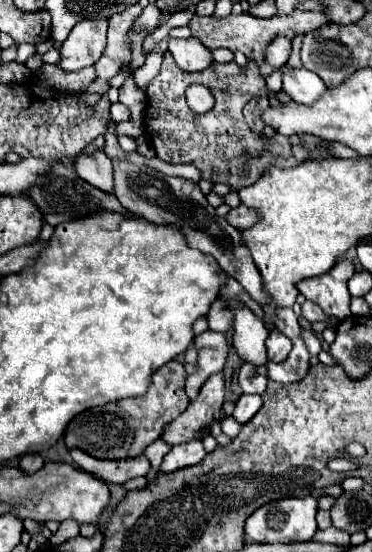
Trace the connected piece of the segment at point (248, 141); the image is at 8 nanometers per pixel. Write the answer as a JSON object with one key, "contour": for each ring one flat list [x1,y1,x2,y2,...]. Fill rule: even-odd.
{"contour":[[169,52,163,54,163,64,159,74,151,80,147,88,147,110,145,110,145,134,153,140,155,154,173,164,193,164,201,170,203,178,211,178,213,182,227,182,235,190,241,190,263,174,269,164,279,168,299,166,305,160,329,156,325,150,325,140,313,138,309,134,297,136,281,136,275,134,271,140,251,132,243,120,243,106,253,96,269,96,265,80,259,76,259,70,253,62,241,70,235,62,219,64,213,62,203,72,183,72],[193,82,201,82,215,94,215,108,205,114,195,114,185,100,185,90]]}

